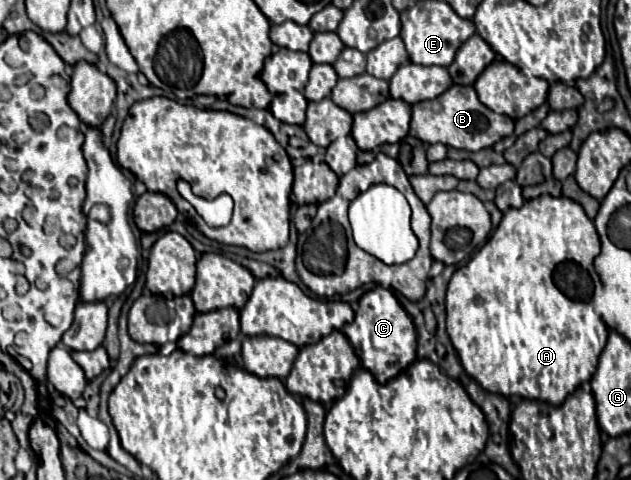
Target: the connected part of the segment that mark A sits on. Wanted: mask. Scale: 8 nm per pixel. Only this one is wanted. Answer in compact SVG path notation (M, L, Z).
M539 196L533 200L527 200L519 210L507 210L503 214L501 224L497 226L497 230L493 232L493 236L487 240L487 244L467 262L465 268L459 268L451 282L448 283L445 297L446 309L446 331L457 350L457 356L463 364L463 368L467 370L469 376L473 376L487 392L491 394L501 394L505 398L517 394L529 400L541 400L547 404L563 404L565 398L579 388L583 382L591 380L591 376L597 370L597 362L599 362L599 354L605 348L605 342L611 332L611 328L607 328L603 324L603 320L595 314L591 298L593 298L593 290L595 290L595 282L599 280L597 272L593 270L593 260L601 250L601 242L597 236L597 230L593 226L593 222L587 218L585 210L581 208L581 204L577 204L571 198L553 198L553 196Z

